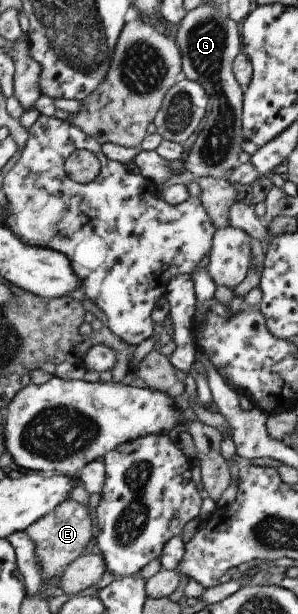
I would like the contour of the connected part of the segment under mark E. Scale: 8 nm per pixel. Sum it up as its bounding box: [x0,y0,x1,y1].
[26,499,94,592]

